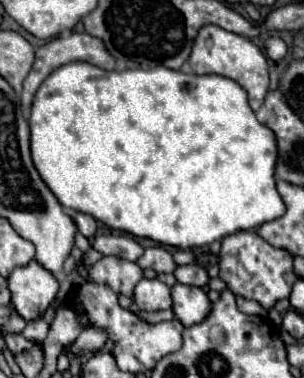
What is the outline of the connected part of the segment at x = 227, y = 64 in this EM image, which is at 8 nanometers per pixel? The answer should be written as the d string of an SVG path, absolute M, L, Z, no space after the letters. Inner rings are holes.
M204 25L204 29L200 29L194 41L192 55L190 55L190 67L196 75L216 73L216 75L236 81L240 87L246 89L252 111L258 111L260 105L264 103L264 97L268 93L268 63L266 63L264 53L242 35L230 33L218 25Z

